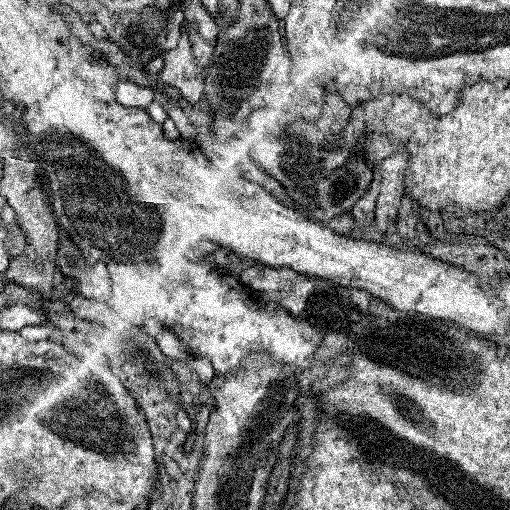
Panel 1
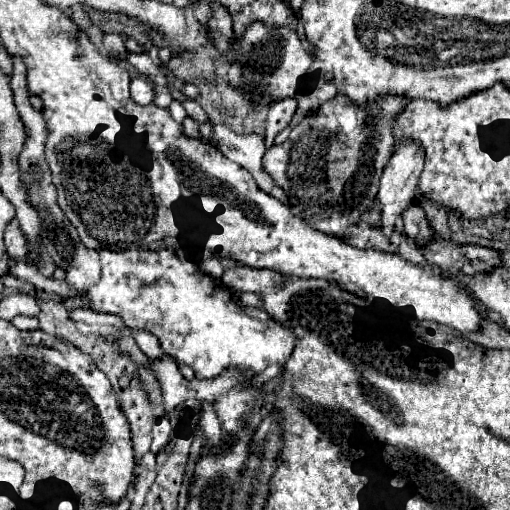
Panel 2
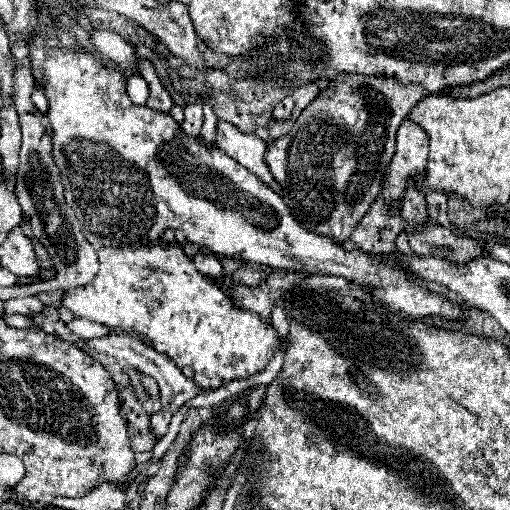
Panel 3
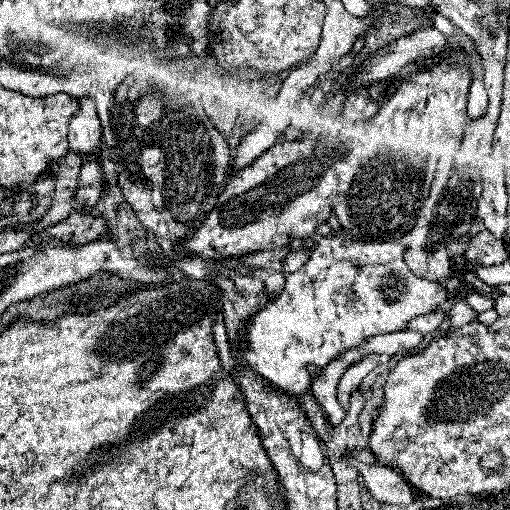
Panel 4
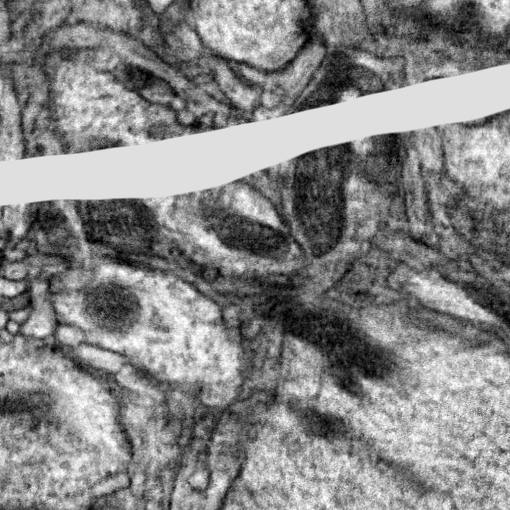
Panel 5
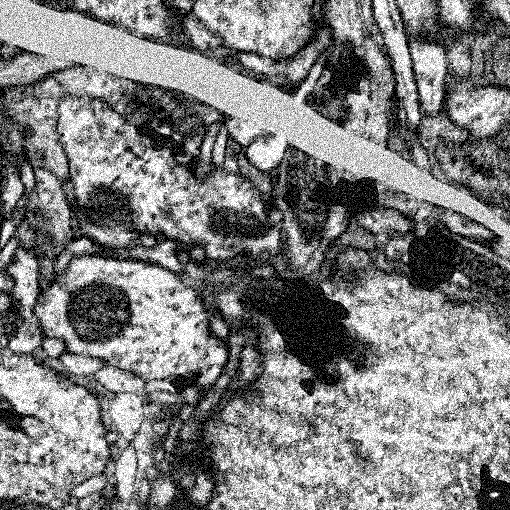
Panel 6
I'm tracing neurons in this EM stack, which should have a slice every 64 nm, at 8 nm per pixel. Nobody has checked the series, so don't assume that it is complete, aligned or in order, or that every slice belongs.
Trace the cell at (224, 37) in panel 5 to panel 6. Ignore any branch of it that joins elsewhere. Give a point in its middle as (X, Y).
(267, 13)

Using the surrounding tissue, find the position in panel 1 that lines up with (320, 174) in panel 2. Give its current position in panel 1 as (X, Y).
(313, 164)

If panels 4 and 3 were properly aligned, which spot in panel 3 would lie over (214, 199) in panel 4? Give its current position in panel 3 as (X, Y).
(286, 202)

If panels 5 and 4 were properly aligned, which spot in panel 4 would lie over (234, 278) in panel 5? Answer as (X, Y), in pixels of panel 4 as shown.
(273, 247)

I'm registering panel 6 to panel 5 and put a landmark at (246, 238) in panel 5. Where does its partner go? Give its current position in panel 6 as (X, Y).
(231, 224)

